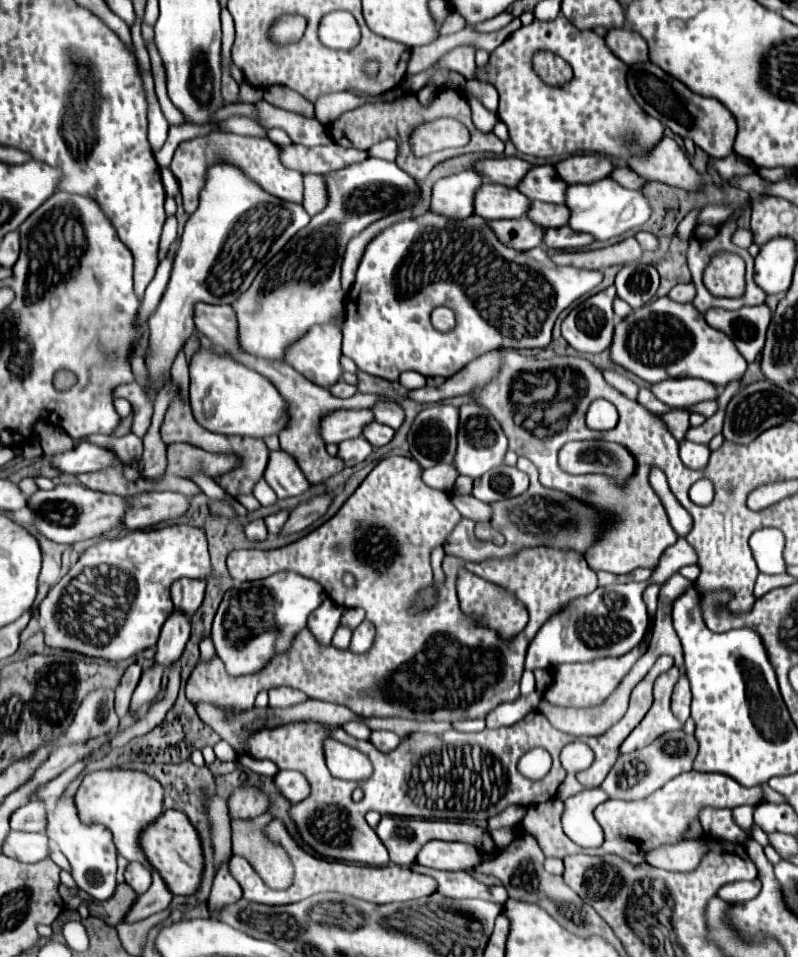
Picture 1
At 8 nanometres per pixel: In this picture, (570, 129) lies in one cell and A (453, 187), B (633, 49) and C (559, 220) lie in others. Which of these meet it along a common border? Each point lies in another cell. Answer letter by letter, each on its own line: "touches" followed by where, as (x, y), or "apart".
A: apart
B: touches (613, 52)
C: apart

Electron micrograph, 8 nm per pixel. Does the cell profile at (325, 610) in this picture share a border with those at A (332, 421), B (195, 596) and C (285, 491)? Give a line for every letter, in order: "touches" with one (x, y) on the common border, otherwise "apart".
A: apart
B: apart
C: apart

